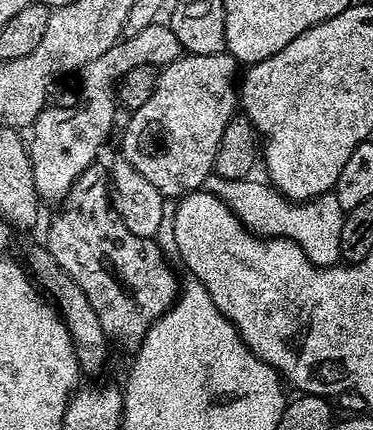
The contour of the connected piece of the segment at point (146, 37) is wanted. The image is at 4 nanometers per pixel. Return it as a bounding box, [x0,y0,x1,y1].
[27,21,181,204]

